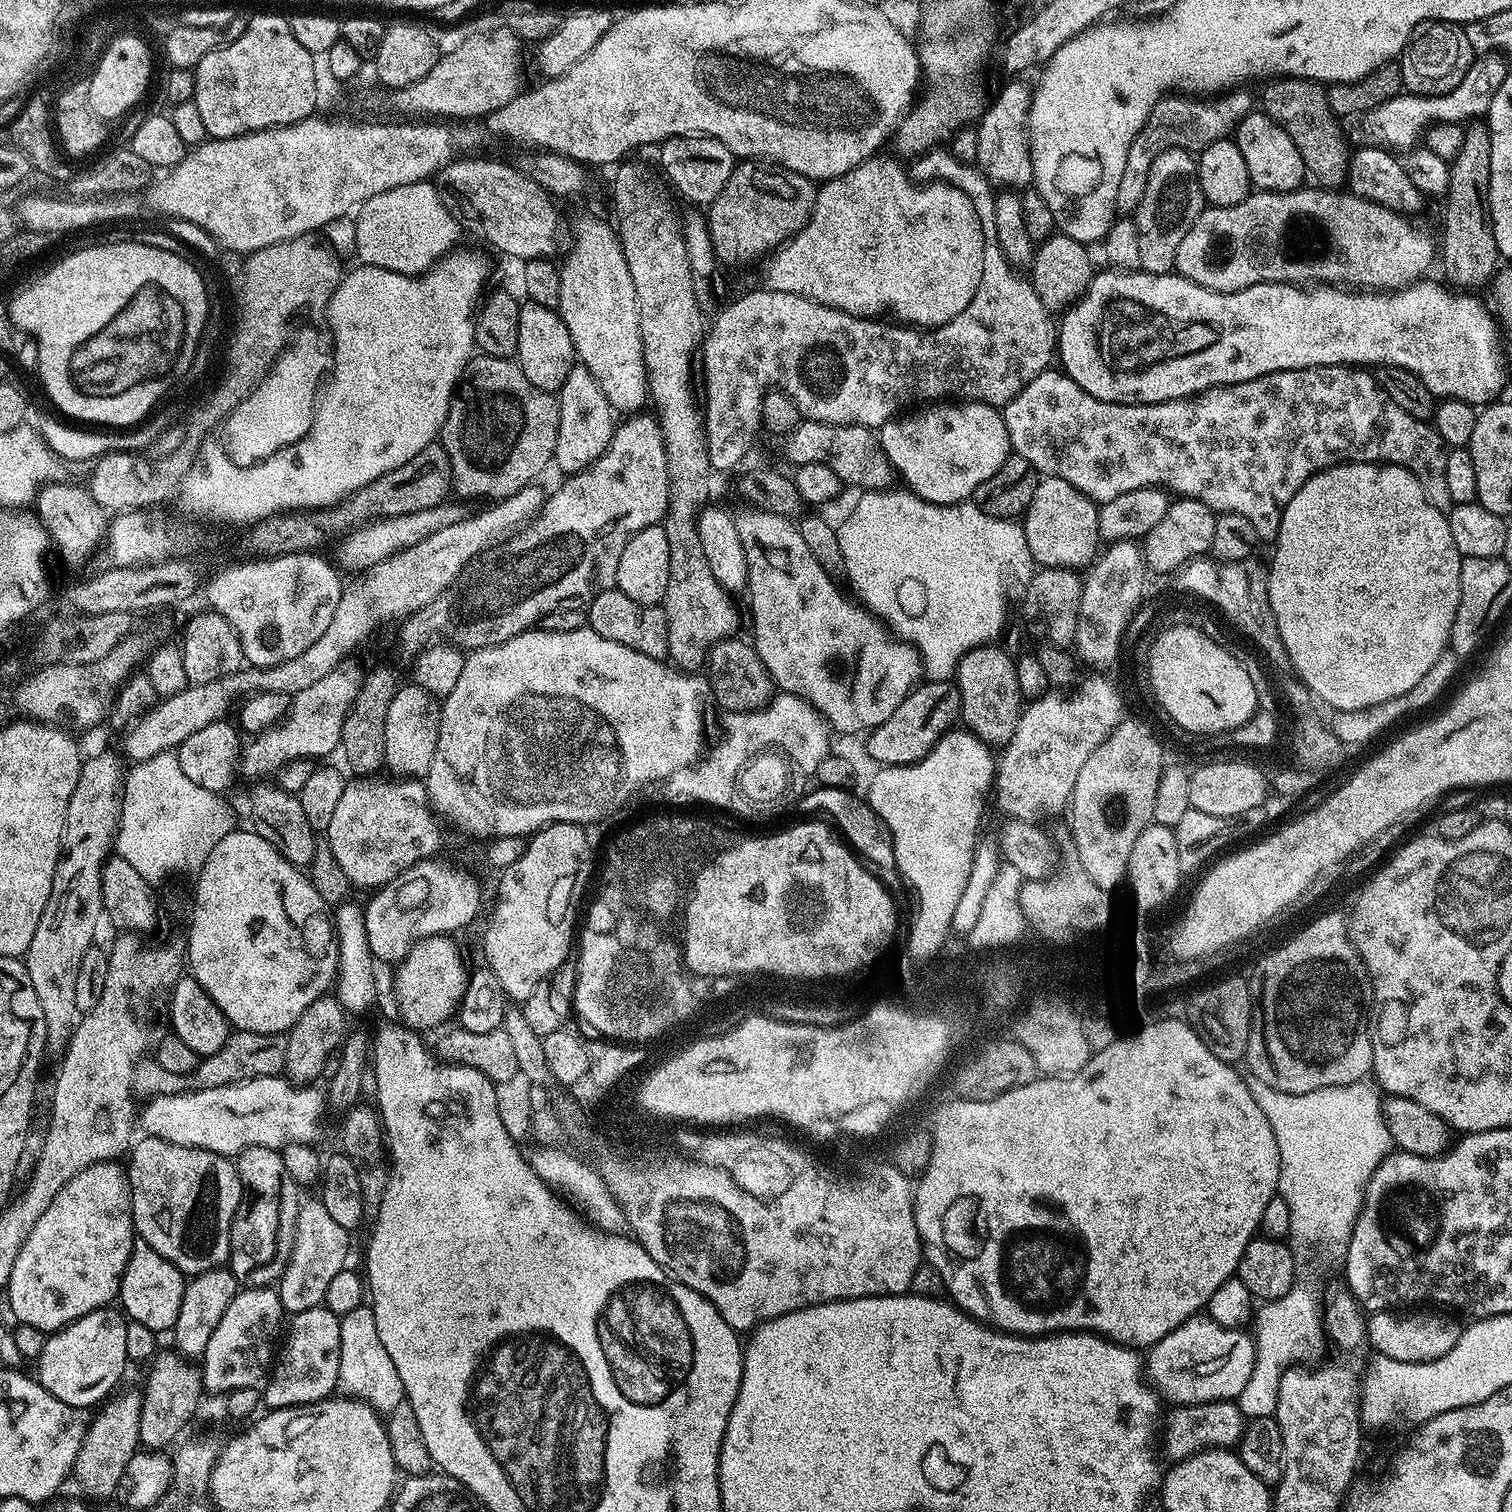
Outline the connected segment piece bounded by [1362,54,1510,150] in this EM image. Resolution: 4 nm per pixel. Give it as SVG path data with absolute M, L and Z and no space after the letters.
M1484 54L1474 60L1462 82L1444 95L1401 94L1382 102L1382 106L1363 113L1362 116L1362 120L1368 123L1368 136L1373 140L1371 143L1376 146L1401 144L1402 147L1412 150L1421 143L1426 130L1435 124L1463 125L1464 120L1472 122L1477 118L1487 117L1492 96L1498 94L1498 86L1502 86L1502 82L1510 74L1510 68L1507 67L1509 65L1499 55Z

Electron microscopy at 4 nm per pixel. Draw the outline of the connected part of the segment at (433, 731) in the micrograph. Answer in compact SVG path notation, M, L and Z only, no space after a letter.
M411 682L401 683L397 687L394 694L394 702L390 702L390 710L386 710L386 734L384 735L384 763L390 769L393 768L393 773L399 774L404 778L424 778L427 777L430 770L430 762L434 762L434 750L436 749L436 743L438 742L438 734L440 733L440 710L441 705L438 703L437 697L431 696L426 690L422 690L422 686L413 684Z

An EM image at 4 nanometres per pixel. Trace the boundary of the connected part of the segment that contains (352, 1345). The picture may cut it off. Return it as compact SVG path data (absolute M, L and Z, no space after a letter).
M362 1306L340 1317L340 1365L336 1387L345 1397L363 1400L381 1414L392 1412L394 1406L406 1398L398 1369L390 1354L386 1354L382 1338L378 1338L378 1322L374 1322L371 1307Z

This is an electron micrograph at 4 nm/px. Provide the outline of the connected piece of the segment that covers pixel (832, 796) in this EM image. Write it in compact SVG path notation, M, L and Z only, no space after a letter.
M817 787L815 791L816 792L809 791L807 795L799 801L798 805L800 805L801 810L804 812L824 811L826 815L832 816L833 821L831 820L831 823L838 829L839 835L843 837L859 855L861 852L861 854L873 864L871 867L878 873L881 881L899 881L901 879L900 867L896 864L892 835L884 824L884 820L872 809L867 799L860 797L859 800L858 797L851 796L851 791L842 788Z

